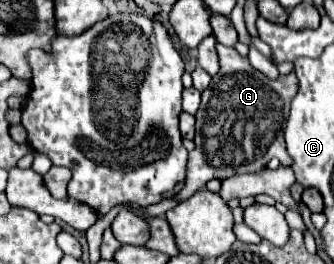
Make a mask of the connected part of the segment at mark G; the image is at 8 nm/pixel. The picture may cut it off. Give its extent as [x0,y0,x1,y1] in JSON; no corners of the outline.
[173,43,299,201]

